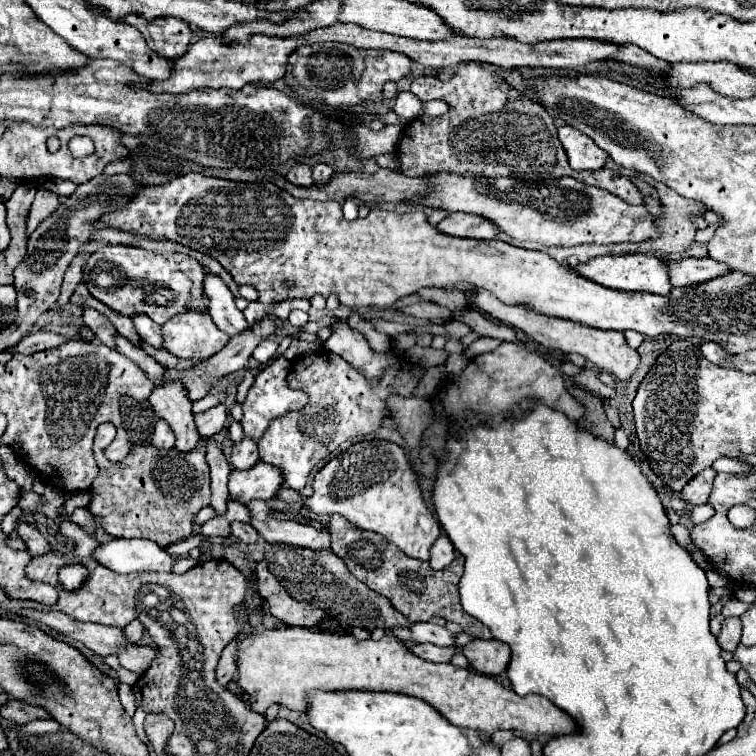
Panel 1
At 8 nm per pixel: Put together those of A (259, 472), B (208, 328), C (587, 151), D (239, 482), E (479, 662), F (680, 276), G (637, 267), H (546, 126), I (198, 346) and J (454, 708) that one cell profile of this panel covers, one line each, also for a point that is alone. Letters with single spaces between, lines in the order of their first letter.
A D
B I
C
E
F
G
H
J

